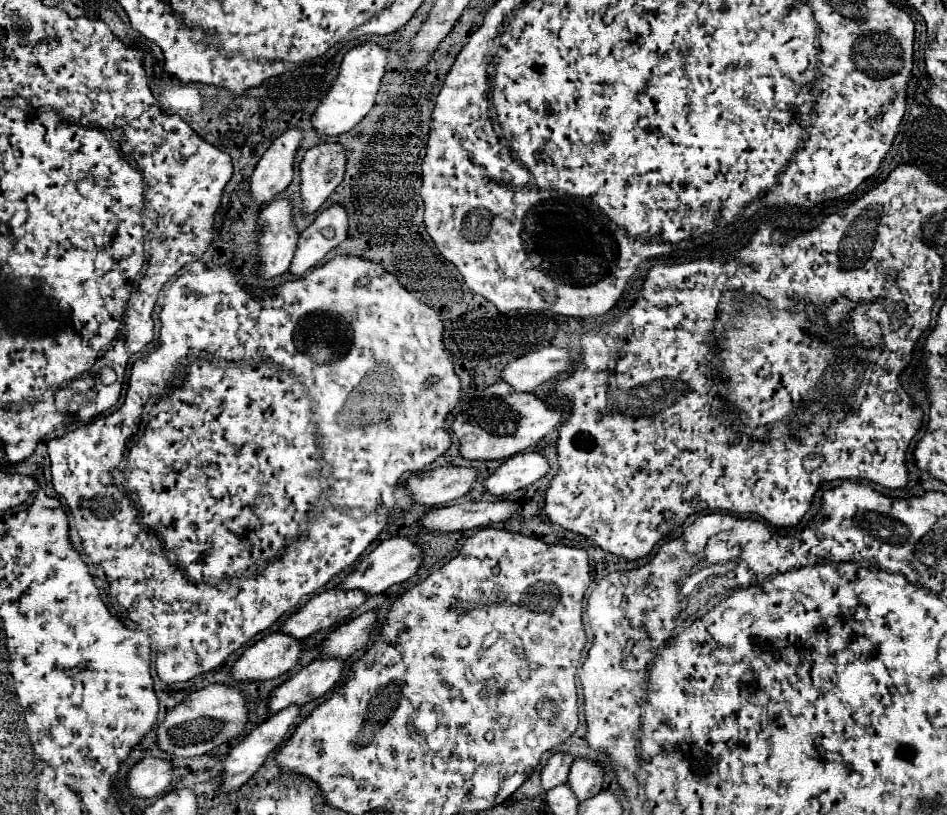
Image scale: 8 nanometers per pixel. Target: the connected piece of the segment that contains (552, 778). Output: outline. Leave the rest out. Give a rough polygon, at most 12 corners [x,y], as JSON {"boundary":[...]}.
{"boundary":[[554,754],[542,768],[542,788],[564,784],[572,760]]}

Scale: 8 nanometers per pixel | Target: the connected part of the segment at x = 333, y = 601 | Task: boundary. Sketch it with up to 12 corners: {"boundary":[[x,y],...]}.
{"boundary":[[360,590],[312,596],[280,628],[304,640],[348,618]]}

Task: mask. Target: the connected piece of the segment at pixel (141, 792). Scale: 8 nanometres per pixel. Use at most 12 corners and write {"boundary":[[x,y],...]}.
{"boundary":[[142,758],[126,776],[136,798],[164,792],[172,766],[160,758]]}

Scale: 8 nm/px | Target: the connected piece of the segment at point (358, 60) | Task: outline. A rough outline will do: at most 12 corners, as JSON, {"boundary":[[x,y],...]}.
{"boundary":[[388,50],[344,56],[312,114],[318,134],[350,132],[372,110]]}

